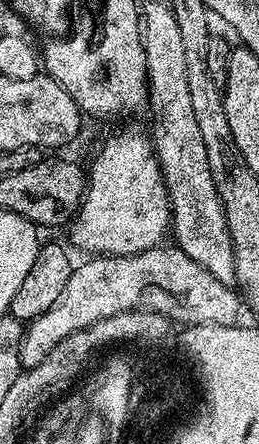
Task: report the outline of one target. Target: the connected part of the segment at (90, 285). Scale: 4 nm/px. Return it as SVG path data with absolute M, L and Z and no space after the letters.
M160 244L151 250L143 250L139 254L91 256L86 259L88 262L83 262L80 266L78 263L71 271L69 284L65 284L65 292L61 292L61 296L57 296L57 304L53 304L53 308L49 308L49 312L41 312L41 316L26 323L19 353L20 367L28 368L41 364L52 347L59 341L65 340L71 333L85 330L91 325L97 324L99 320L117 316L118 313L124 313L126 310L146 308L163 315L172 323L183 322L184 327L200 326L201 324L236 325L240 321L240 295L232 287L217 280L212 272L206 271L196 260L190 259L177 245L167 245Z

